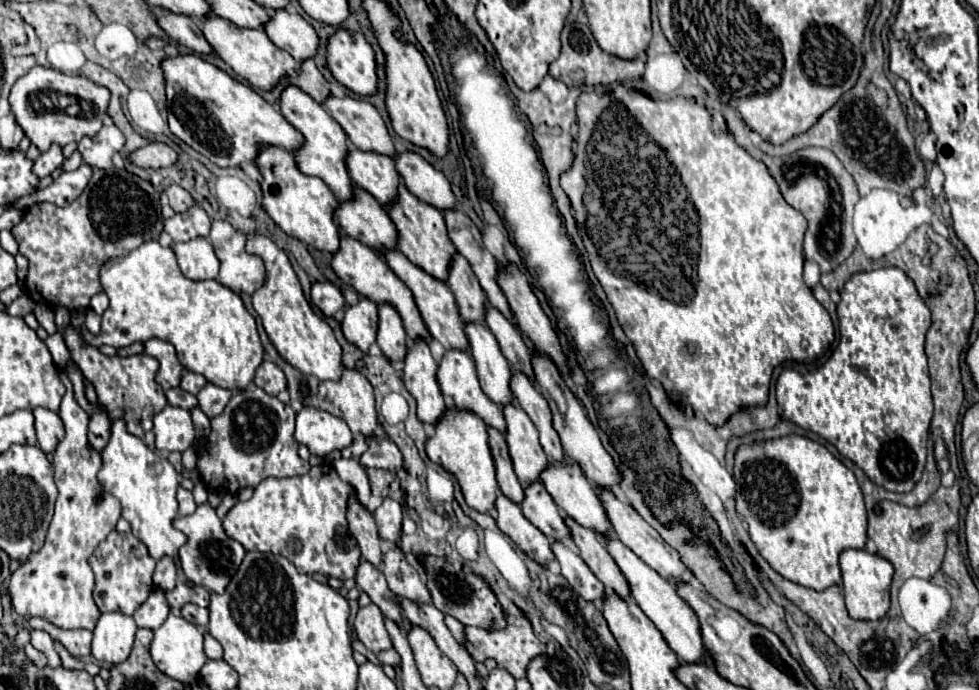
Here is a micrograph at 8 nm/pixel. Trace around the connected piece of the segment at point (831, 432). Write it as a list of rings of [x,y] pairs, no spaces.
[[[882,268],[882,270],[872,270],[872,272],[864,272],[864,274],[856,274],[852,276],[844,290],[840,292],[840,302],[838,302],[838,320],[840,320],[840,342],[838,348],[834,350],[834,354],[830,356],[830,360],[816,370],[808,370],[804,374],[788,368],[778,376],[776,382],[776,398],[778,398],[778,406],[782,410],[782,418],[794,422],[796,426],[816,432],[818,436],[822,436],[824,440],[828,440],[830,444],[836,446],[836,450],[852,460],[856,466],[860,466],[864,470],[864,474],[880,488],[890,490],[890,492],[910,492],[918,478],[922,476],[924,464],[926,464],[926,446],[928,446],[928,430],[930,430],[930,420],[932,420],[932,396],[930,396],[930,376],[928,376],[928,358],[924,352],[924,338],[926,332],[930,328],[930,310],[926,308],[926,304],[922,302],[914,282],[898,268]]]

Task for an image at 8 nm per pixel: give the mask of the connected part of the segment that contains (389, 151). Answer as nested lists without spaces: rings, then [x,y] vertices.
[[[330,94],[324,100],[324,108],[342,126],[348,140],[356,148],[394,156],[396,148],[388,136],[386,124],[370,102],[356,100],[350,96],[338,98],[338,96]]]

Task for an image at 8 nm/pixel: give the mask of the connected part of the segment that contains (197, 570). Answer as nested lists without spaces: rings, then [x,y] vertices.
[[[210,502],[200,504],[196,508],[196,512],[190,516],[178,516],[174,520],[174,526],[188,536],[186,546],[182,546],[182,550],[180,550],[180,562],[182,562],[182,570],[184,570],[186,578],[198,586],[204,586],[212,592],[222,594],[222,590],[228,586],[232,574],[238,570],[238,566],[246,554],[242,544],[226,536],[224,528],[222,528],[222,520],[218,518],[218,514],[210,506]]]

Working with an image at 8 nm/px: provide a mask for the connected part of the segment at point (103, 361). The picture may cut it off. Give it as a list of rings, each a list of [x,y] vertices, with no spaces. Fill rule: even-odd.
[[[72,326],[66,332],[66,344],[72,352],[72,360],[78,364],[84,378],[88,382],[92,382],[96,396],[98,396],[98,402],[108,412],[108,418],[110,420],[122,418],[126,422],[128,434],[144,438],[144,434],[148,430],[152,430],[154,414],[160,412],[168,404],[164,390],[154,382],[154,374],[158,370],[158,360],[152,356],[144,356],[144,354],[136,354],[136,356],[128,356],[128,358],[120,358],[120,356],[108,358],[108,356],[100,354],[98,348],[94,348],[94,346],[82,348],[80,334]],[[146,406],[152,408],[152,414],[144,414]]]

